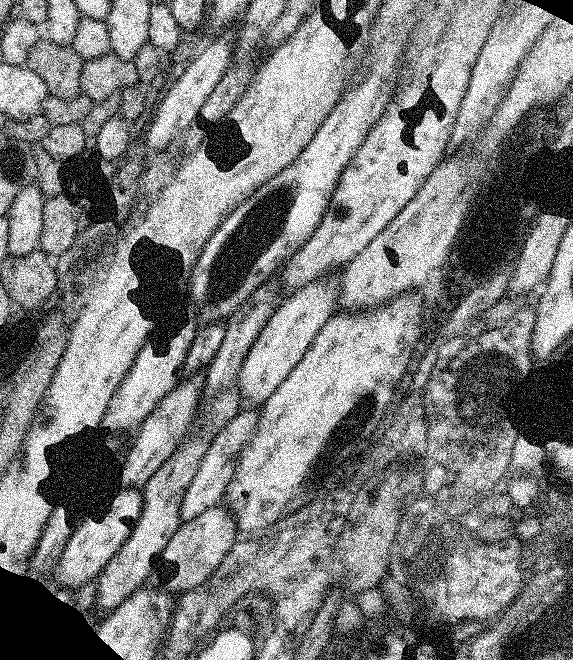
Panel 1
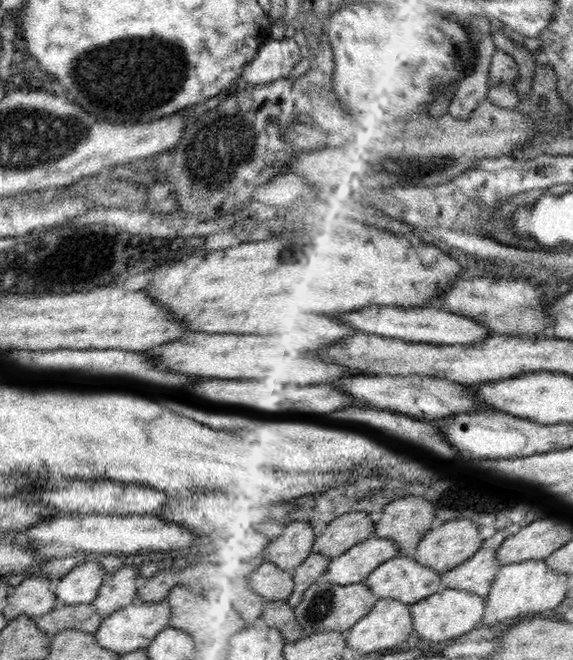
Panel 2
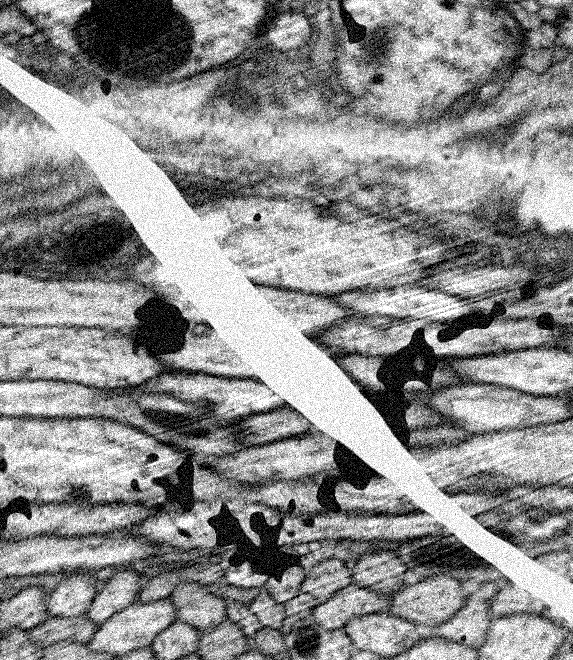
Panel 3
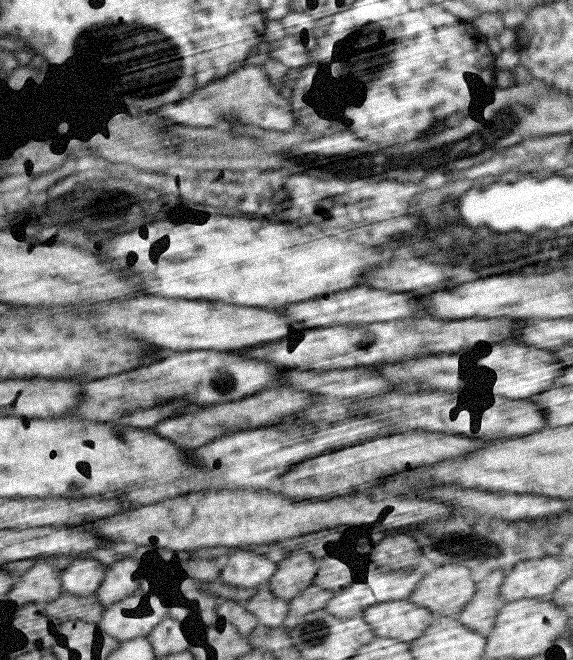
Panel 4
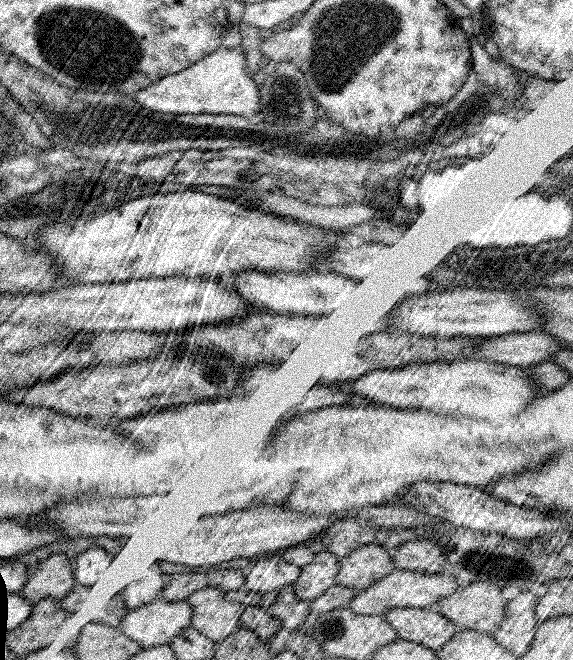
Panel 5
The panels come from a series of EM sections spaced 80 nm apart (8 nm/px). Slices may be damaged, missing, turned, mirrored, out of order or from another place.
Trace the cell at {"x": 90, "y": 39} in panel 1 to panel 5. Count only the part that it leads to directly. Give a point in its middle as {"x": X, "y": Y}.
{"x": 191, "y": 647}

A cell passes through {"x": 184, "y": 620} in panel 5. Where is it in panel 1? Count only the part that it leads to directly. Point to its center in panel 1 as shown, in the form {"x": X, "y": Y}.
{"x": 127, "y": 21}

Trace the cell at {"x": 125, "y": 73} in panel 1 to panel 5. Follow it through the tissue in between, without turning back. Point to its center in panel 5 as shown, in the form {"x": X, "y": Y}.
{"x": 212, "y": 614}

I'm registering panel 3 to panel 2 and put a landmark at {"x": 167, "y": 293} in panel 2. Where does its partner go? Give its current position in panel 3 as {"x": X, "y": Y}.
{"x": 219, "y": 234}

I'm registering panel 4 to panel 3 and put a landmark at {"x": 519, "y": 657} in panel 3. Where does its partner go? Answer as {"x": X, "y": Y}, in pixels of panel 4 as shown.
{"x": 519, "y": 649}

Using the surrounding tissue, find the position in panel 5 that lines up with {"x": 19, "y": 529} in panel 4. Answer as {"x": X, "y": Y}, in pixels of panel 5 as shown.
{"x": 24, "y": 519}

